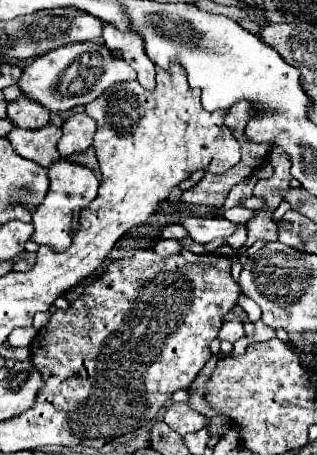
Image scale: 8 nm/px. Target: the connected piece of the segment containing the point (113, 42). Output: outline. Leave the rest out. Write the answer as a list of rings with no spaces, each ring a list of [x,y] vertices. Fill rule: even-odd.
[[[107,24],[103,28],[103,42],[111,50],[119,50],[121,58],[137,72],[137,80],[145,90],[155,88],[155,64],[145,54],[143,40],[135,32],[121,32],[115,26]]]

